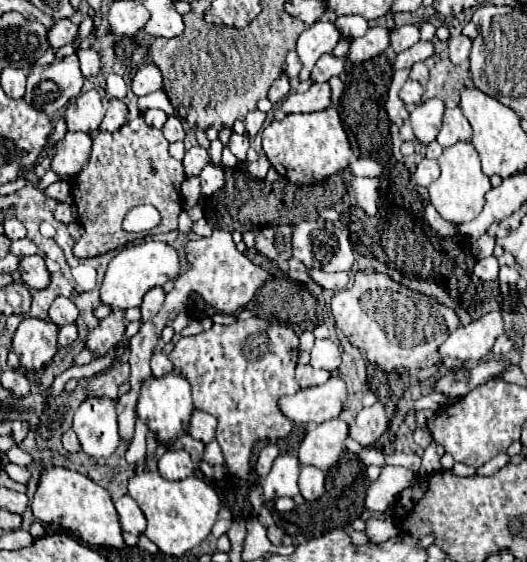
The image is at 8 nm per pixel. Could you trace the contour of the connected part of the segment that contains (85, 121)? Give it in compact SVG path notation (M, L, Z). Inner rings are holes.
M96 89L80 93L74 101L70 101L64 113L70 131L86 131L86 133L98 129L102 117L104 117L104 107Z

